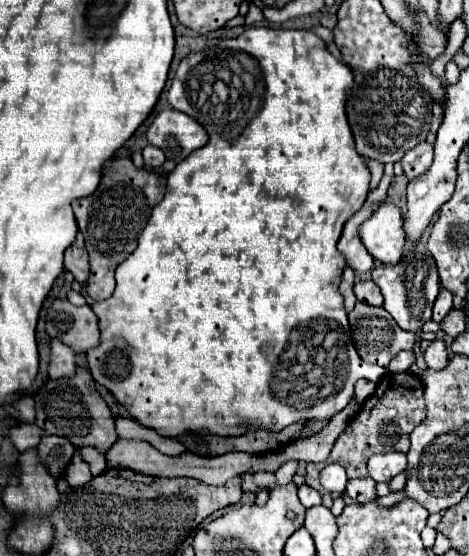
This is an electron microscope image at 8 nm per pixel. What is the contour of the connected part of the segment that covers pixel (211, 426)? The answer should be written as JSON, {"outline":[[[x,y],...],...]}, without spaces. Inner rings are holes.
{"outline":[[[247,28],[239,38],[227,38],[223,40],[213,52],[195,52],[195,54],[189,54],[185,60],[181,60],[177,72],[175,72],[175,78],[173,78],[173,84],[167,92],[167,100],[169,104],[179,110],[179,112],[185,112],[189,114],[191,118],[195,118],[201,126],[205,126],[205,130],[209,132],[209,142],[191,152],[183,162],[179,162],[175,166],[175,170],[169,174],[167,178],[167,192],[165,192],[165,198],[155,206],[147,226],[143,228],[139,240],[137,240],[137,248],[135,252],[125,260],[121,262],[121,266],[117,268],[117,288],[113,292],[111,298],[103,300],[103,302],[93,302],[91,308],[93,312],[97,314],[99,318],[99,328],[101,328],[101,342],[95,350],[87,350],[87,362],[89,362],[89,370],[95,378],[97,384],[101,384],[103,388],[107,388],[115,400],[127,408],[127,414],[131,418],[135,418],[141,426],[145,428],[151,428],[151,430],[157,430],[159,436],[165,436],[165,438],[175,438],[175,436],[181,436],[181,434],[215,434],[215,436],[225,436],[225,428],[235,428],[235,426],[251,426],[251,428],[263,428],[263,430],[283,430],[287,428],[289,424],[295,424],[299,420],[331,420],[337,412],[341,412],[349,400],[353,398],[353,388],[355,388],[355,382],[359,378],[367,378],[367,380],[375,380],[379,382],[383,378],[383,372],[385,368],[379,368],[375,364],[367,364],[359,358],[355,346],[353,346],[353,340],[351,340],[351,330],[349,330],[349,322],[347,322],[347,312],[343,308],[343,296],[339,294],[339,280],[341,280],[341,274],[343,274],[343,268],[345,268],[345,258],[339,254],[337,250],[337,242],[339,242],[339,236],[341,236],[341,230],[343,230],[343,224],[363,206],[367,194],[369,194],[369,170],[363,162],[363,158],[357,154],[355,150],[355,142],[351,138],[351,128],[349,128],[349,122],[347,122],[347,116],[345,116],[345,90],[353,84],[353,74],[351,74],[351,68],[343,62],[339,62],[325,46],[325,42],[315,36],[313,32],[309,30],[275,30],[275,28]],[[325,386],[331,386],[331,388],[337,388],[337,392],[331,392],[329,396],[325,396],[323,400],[309,400],[311,394],[315,394],[317,390],[325,388]]]}

